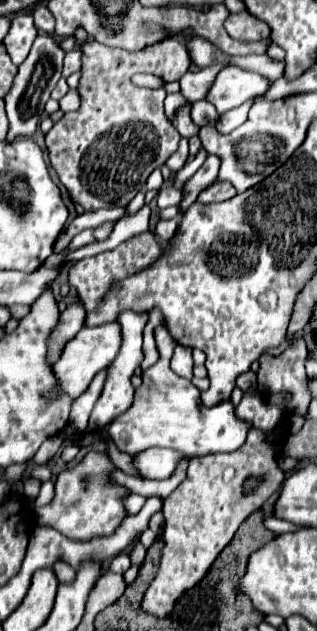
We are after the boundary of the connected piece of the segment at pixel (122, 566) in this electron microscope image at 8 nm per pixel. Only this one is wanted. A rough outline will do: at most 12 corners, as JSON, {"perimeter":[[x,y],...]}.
{"perimeter":[[121,552],[111,560],[109,570],[123,574],[131,566],[129,554]]}

